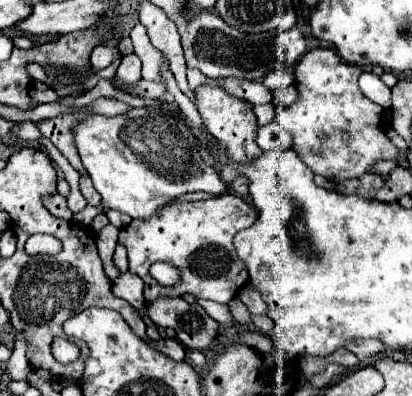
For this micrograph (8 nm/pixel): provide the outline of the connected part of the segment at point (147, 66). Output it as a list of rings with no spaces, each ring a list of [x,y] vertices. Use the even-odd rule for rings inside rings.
[[[138,23],[132,33],[130,33],[132,45],[134,45],[134,53],[140,57],[142,61],[142,79],[146,81],[154,81],[160,83],[160,61],[162,61],[162,53],[150,43],[148,35],[146,35],[146,27],[142,23]]]

